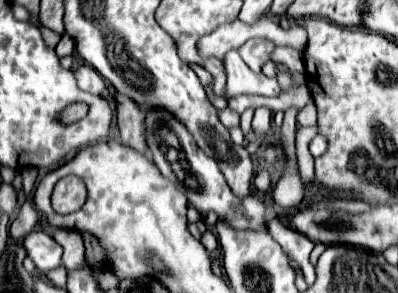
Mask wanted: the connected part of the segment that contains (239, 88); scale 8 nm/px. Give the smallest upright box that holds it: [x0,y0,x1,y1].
[224,50,280,100]

